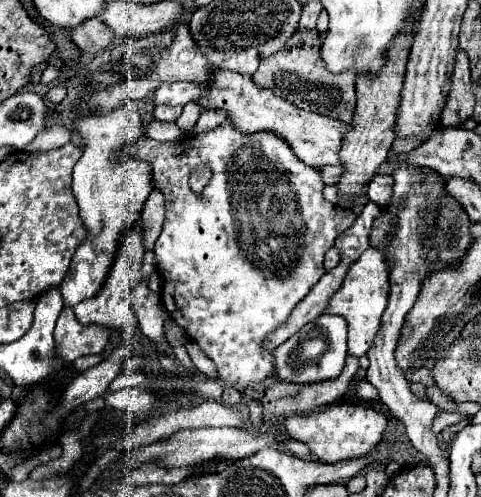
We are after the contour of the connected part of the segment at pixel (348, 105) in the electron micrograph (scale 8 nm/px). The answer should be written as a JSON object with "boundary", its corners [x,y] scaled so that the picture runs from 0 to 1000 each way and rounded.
{"boundary":[[[657,58],[615,62],[603,74],[603,82],[590,91],[586,103],[578,103],[574,111],[565,111],[565,115],[549,119],[549,127],[541,127],[541,135],[536,135],[532,151],[524,151],[524,159],[536,175],[553,175],[570,191],[599,199],[628,219],[657,223],[665,231],[728,247],[728,239],[736,231],[736,215],[740,215],[740,191],[736,191],[740,143],[723,139],[711,147],[686,147],[669,119],[669,82],[674,82],[674,70],[661,66]]]}

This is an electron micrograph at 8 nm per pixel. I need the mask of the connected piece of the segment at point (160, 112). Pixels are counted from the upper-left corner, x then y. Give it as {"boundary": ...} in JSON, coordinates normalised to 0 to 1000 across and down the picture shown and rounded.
{"boundary":[[[341,211],[341,215],[324,215],[320,219],[320,235],[328,243],[366,243],[374,235],[374,227],[378,227],[378,215],[374,211],[366,211],[366,215]]]}

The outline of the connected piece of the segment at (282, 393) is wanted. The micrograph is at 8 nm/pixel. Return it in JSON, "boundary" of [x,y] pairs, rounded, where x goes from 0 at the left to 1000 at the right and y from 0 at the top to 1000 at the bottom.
{"boundary":[[[723,714],[719,722],[719,738],[711,746],[711,755],[703,755],[699,763],[678,763],[678,767],[657,767],[657,771],[599,771],[599,767],[565,767],[545,799],[545,815],[561,835],[603,835],[603,831],[628,831],[628,827],[653,827],[653,823],[669,823],[678,815],[690,815],[699,807],[707,807],[719,791],[723,791],[723,771],[732,771],[732,763],[740,759],[748,742],[744,718]]]}

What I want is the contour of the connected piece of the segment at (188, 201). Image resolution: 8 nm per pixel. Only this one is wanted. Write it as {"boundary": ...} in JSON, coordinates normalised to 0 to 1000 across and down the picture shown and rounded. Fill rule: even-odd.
{"boundary":[[[474,243],[457,247],[445,264],[432,264],[424,272],[407,272],[399,280],[378,280],[374,288],[324,288],[308,276],[295,276],[291,288],[283,292],[262,292],[258,316],[274,316],[287,312],[291,320],[308,324],[316,332],[316,360],[320,360],[320,376],[328,376],[341,396],[345,396],[345,441],[341,441],[341,457],[337,469],[320,493],[324,513],[328,513],[328,545],[337,553],[337,606],[345,626],[353,630],[353,638],[387,666],[387,674],[395,682],[403,682],[416,702],[449,730],[453,738],[453,759],[466,767],[466,775],[474,779],[520,779],[520,775],[536,775],[545,767],[553,767],[557,759],[570,755],[574,746],[574,730],[570,730],[570,706],[549,698],[549,682],[574,666],[578,658],[586,658],[599,646],[599,634],[611,626],[611,618],[624,610],[624,602],[632,602],[632,594],[640,594],[640,586],[661,569],[661,561],[678,549],[674,545],[674,509],[694,497],[694,485],[707,469],[715,469],[740,441],[736,429],[715,429],[707,425],[699,412],[682,408],[669,396],[669,380],[674,368],[665,360],[661,340],[640,336],[632,328],[624,328],[624,320],[615,320],[615,312],[607,312],[603,296],[595,288],[586,288],[586,280],[578,272],[499,272],[495,264],[482,264],[482,252]],[[416,332],[432,332],[441,344],[441,356],[432,364],[432,372],[420,380],[416,392],[407,392],[395,380],[395,352],[407,336]]]}

